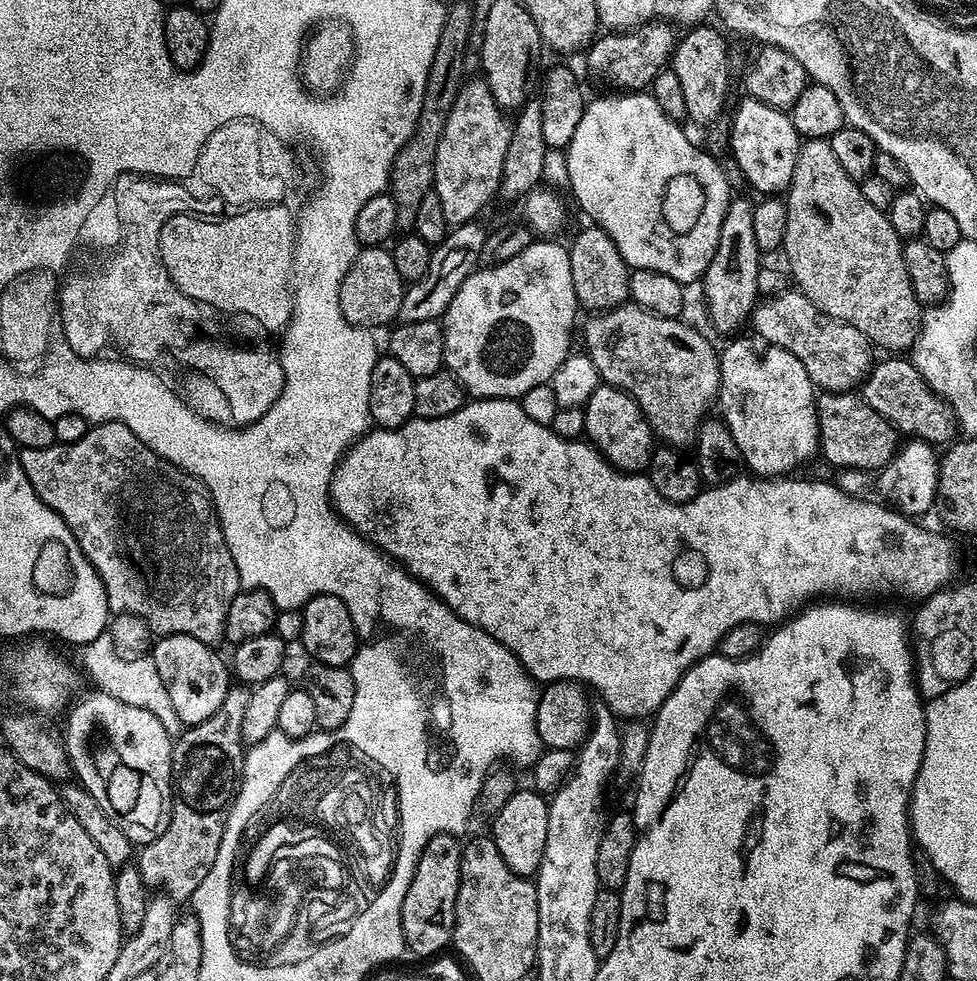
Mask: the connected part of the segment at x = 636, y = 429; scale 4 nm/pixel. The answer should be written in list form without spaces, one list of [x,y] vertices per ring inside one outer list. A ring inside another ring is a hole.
[[[601,383],[600,387],[590,394],[588,403],[583,407],[586,414],[586,430],[584,436],[593,448],[598,449],[608,463],[613,464],[621,472],[640,474],[645,471],[654,451],[654,433],[646,422],[638,402],[627,392],[611,388]]]

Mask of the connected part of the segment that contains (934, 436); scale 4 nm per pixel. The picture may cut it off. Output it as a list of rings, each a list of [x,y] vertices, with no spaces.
[[[911,359],[873,363],[868,375],[862,381],[862,395],[870,407],[878,410],[882,418],[886,418],[895,426],[897,433],[904,435],[905,432],[908,435],[905,437],[941,446],[940,444],[947,445],[953,439],[952,431],[957,431],[956,413],[948,407],[945,400],[941,400],[933,392],[922,378],[920,371],[912,365]]]

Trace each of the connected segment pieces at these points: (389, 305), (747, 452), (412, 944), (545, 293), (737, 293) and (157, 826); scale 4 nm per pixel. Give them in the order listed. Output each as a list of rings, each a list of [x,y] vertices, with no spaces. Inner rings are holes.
[[[361,247],[350,270],[346,270],[346,278],[342,278],[340,309],[346,322],[359,328],[377,330],[383,324],[391,325],[399,317],[405,287],[406,282],[398,274],[394,258],[387,247]]]
[[[736,340],[733,344],[728,344],[719,353],[720,357],[720,395],[718,397],[718,408],[720,408],[724,413],[722,413],[722,419],[725,424],[728,425],[730,434],[734,438],[734,442],[738,446],[738,450],[742,454],[744,459],[744,464],[746,465],[747,471],[749,473],[755,474],[761,478],[780,478],[785,474],[792,474],[799,464],[804,464],[813,455],[817,455],[818,449],[820,447],[820,431],[818,430],[818,424],[816,422],[816,398],[817,393],[814,391],[814,385],[810,374],[806,374],[806,366],[802,366],[802,362],[798,362],[798,358],[794,358],[794,354],[790,354],[786,350],[781,348],[774,348],[771,346],[765,347],[763,349],[765,352],[759,356],[756,353],[756,348],[748,340]]]
[[[452,834],[432,836],[426,842],[414,869],[414,878],[406,898],[402,902],[402,934],[404,946],[416,956],[432,958],[445,951],[452,944],[452,931],[456,921],[456,899],[460,881],[461,841]]]
[[[540,238],[528,244],[514,258],[510,258],[504,264],[494,264],[474,270],[458,286],[458,294],[450,302],[450,306],[445,310],[442,317],[442,327],[444,329],[444,368],[451,372],[455,380],[464,387],[465,393],[469,397],[481,400],[511,400],[526,394],[526,390],[534,390],[534,386],[546,384],[551,381],[552,375],[562,366],[562,362],[570,355],[568,348],[572,344],[572,327],[576,324],[576,312],[578,305],[574,294],[574,278],[570,274],[570,258],[568,248],[565,245],[552,244],[551,239]]]
[[[729,199],[722,222],[720,241],[714,250],[714,258],[704,271],[704,300],[708,303],[708,320],[720,332],[736,332],[745,327],[750,313],[758,303],[760,290],[758,274],[762,267],[762,254],[754,242],[753,201]]]
[[[92,690],[89,696],[82,697],[70,708],[67,709],[68,721],[62,727],[62,739],[64,751],[72,762],[75,779],[96,799],[98,806],[109,812],[133,845],[143,846],[158,838],[158,834],[162,834],[162,830],[166,830],[170,822],[174,791],[174,740],[166,726],[162,726],[162,722],[158,722],[158,718],[154,718],[150,710],[138,710],[138,706],[118,702],[118,698],[99,690]]]

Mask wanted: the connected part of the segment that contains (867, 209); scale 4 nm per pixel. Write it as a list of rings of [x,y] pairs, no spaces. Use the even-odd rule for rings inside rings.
[[[808,138],[801,143],[796,155],[794,174],[786,189],[786,203],[788,205],[788,213],[786,214],[786,234],[784,235],[782,256],[788,259],[786,268],[790,273],[791,279],[793,281],[796,279],[795,287],[803,293],[808,301],[814,303],[818,310],[822,310],[824,314],[834,318],[836,321],[844,321],[847,325],[854,326],[856,330],[861,331],[878,348],[880,346],[886,350],[907,351],[911,347],[912,341],[915,340],[922,315],[922,306],[913,294],[913,287],[910,286],[908,281],[902,237],[894,230],[894,226],[890,226],[887,215],[881,209],[870,206],[870,202],[866,202],[866,198],[862,198],[862,190],[859,183],[852,180],[850,174],[846,174],[846,170],[842,170],[842,166],[838,166],[838,158],[834,158],[834,150],[830,150],[827,139]]]

